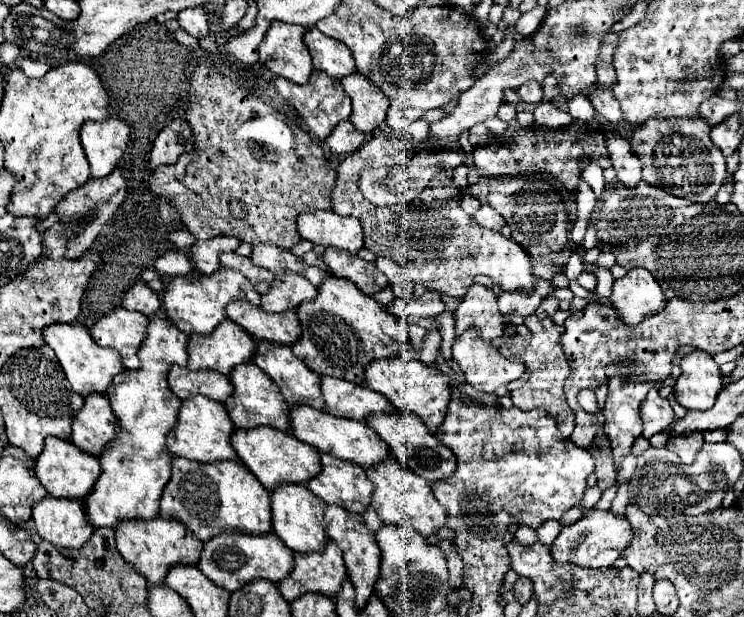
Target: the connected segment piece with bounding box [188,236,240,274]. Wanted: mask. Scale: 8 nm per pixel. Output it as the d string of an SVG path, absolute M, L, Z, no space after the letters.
M216 236L216 238L204 240L204 242L196 240L188 248L188 256L190 256L190 260L198 272L212 274L220 266L218 254L220 252L234 252L238 248L238 244L240 244L238 238L228 238L228 236Z

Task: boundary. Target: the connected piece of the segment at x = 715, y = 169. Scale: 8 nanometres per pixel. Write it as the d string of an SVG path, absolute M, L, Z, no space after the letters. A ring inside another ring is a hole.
M648 118L644 124L634 128L630 146L642 162L644 182L656 182L656 186L660 188L676 186L676 174L684 174L688 166L700 166L700 170L708 174L708 182L704 182L704 186L708 186L708 198L714 198L728 174L724 156L710 140L710 130L712 126L708 126L704 118ZM664 138L670 138L670 142L666 142Z

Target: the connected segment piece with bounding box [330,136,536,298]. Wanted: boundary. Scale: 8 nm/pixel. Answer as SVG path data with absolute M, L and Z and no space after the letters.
M376 136L370 138L368 142L364 142L356 152L350 154L348 158L342 160L342 164L338 166L338 178L336 178L336 186L332 192L332 210L340 216L354 216L360 220L362 228L364 228L364 248L368 248L370 252L374 252L376 256L388 256L404 266L404 273L406 279L414 284L430 285L435 281L438 284L436 290L450 296L464 296L464 292L470 288L470 284L474 282L474 276L478 274L486 274L492 278L492 282L496 286L500 286L500 290L504 292L512 292L512 290L520 290L520 292L532 292L536 288L536 276L532 274L532 260L530 254L526 252L526 248L522 248L518 242L504 238L500 232L496 230L486 230L482 226L478 226L474 222L472 216L468 216L460 204L458 204L458 190L452 186L448 188L448 182L442 182L442 200L434 198L434 190L424 192L422 196L418 196L416 200L410 200L406 204L396 204L396 206L374 206L370 204L358 188L358 178L360 172L364 168L376 168L388 162L406 162L406 140L402 138L386 138L386 136Z

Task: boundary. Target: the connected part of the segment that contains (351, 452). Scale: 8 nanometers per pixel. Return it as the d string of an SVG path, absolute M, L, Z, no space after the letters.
M298 404L298 406L290 408L288 420L290 420L290 434L294 438L314 446L320 452L328 452L340 460L354 462L362 468L374 466L378 462L382 462L384 458L388 458L388 454L390 454L384 440L374 430L370 430L364 422L352 422L348 418L336 418L328 412L316 410L316 408L306 406L306 404Z

